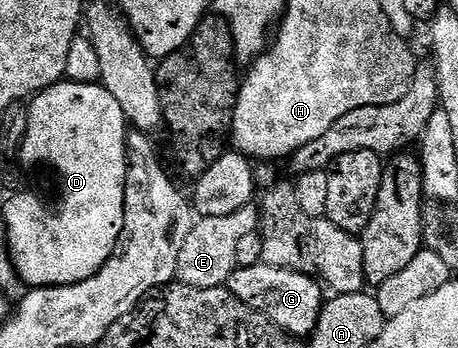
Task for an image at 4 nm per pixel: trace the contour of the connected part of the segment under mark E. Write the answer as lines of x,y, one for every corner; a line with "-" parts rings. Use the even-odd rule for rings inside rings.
248,205
229,213
229,217
209,217
192,222
191,231
181,245
177,261
177,279
186,287
213,289
223,287
239,267
237,244
244,237
256,234
259,229
259,211

